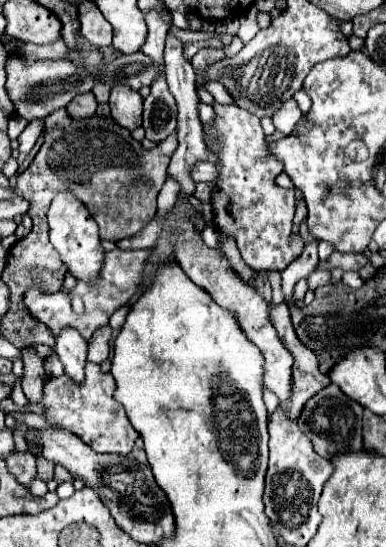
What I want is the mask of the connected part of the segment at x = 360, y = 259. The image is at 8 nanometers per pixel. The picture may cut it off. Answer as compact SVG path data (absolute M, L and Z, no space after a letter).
M334 251L328 261L318 263L318 269L328 269L330 271L334 267L340 267L344 271L358 271L366 263L370 263L370 259L364 253L338 253L338 251Z

